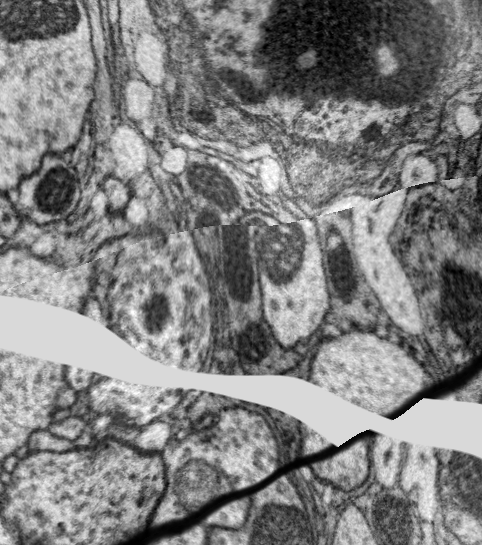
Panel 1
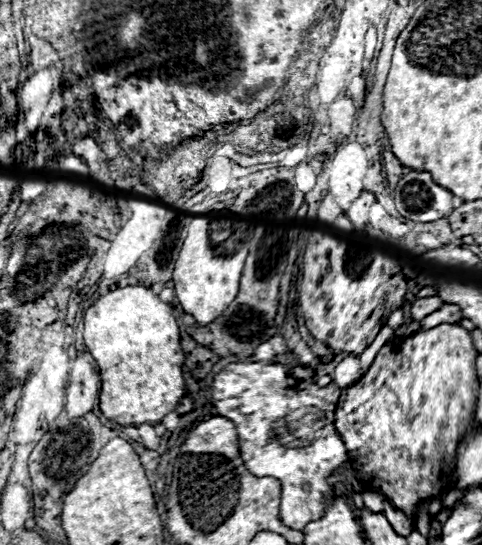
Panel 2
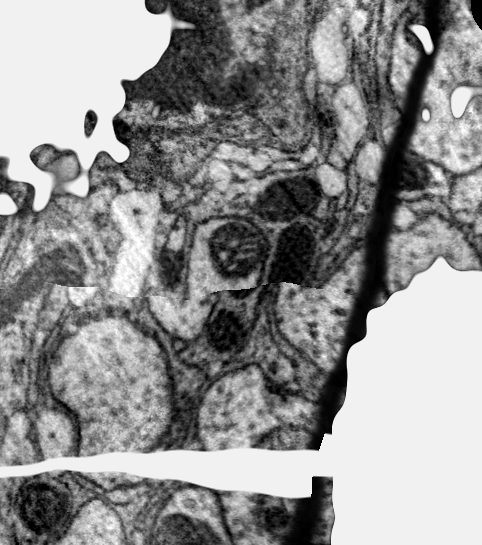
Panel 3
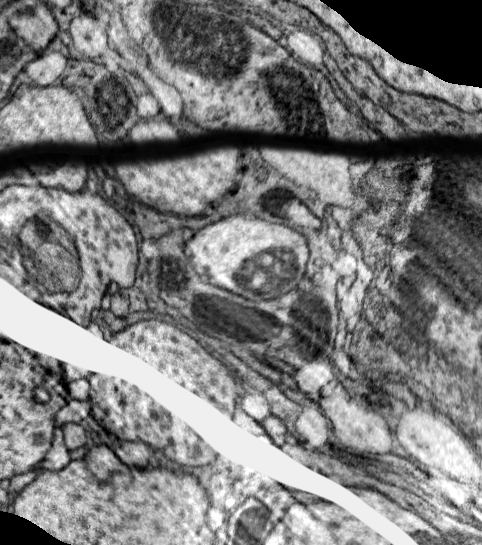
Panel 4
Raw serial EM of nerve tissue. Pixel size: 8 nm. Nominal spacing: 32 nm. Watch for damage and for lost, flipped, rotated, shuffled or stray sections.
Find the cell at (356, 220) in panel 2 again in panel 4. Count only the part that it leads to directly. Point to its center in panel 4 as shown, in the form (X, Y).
(276, 427)

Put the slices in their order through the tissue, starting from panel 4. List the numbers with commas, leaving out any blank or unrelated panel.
4, 3, 1, 2

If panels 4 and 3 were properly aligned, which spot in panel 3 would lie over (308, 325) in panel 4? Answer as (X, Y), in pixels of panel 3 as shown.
(288, 200)

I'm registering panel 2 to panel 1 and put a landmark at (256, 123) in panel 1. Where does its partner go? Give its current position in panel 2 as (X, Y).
(238, 126)

